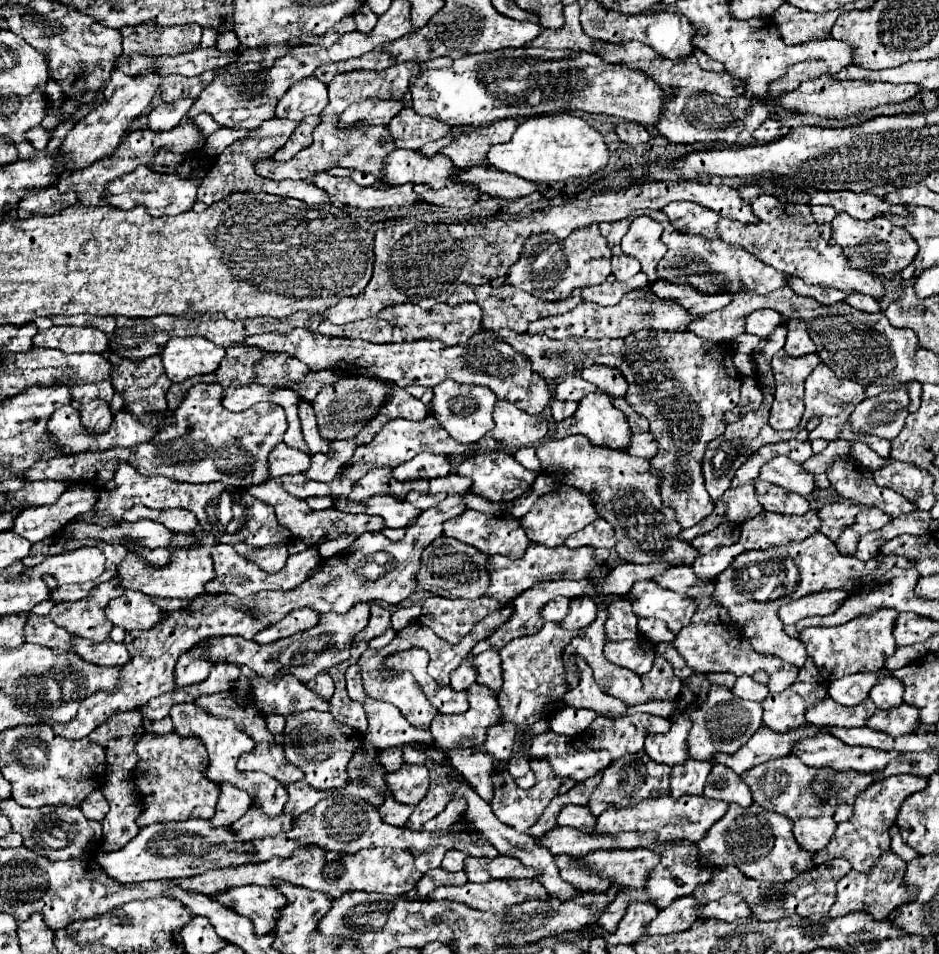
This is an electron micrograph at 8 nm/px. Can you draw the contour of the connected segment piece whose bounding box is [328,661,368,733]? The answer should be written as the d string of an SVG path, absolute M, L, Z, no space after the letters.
M342 661L338 665L334 665L328 673L330 677L334 679L336 683L336 691L330 699L330 705L332 705L332 715L334 719L338 719L340 723L344 725L350 725L354 727L356 731L360 733L366 733L366 727L368 727L368 721L366 721L366 713L364 713L364 707L362 703L358 701L352 701L346 693L346 681L344 681L344 673L348 669L348 661Z

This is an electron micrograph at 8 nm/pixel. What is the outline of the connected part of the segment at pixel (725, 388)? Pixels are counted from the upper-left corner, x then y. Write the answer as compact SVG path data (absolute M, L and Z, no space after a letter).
M508 329L493 332L493 336L512 345L514 351L530 359L532 371L542 375L544 379L556 379L560 375L572 375L574 369L582 371L590 365L606 365L614 367L622 373L622 377L628 381L632 391L632 409L646 417L650 421L650 433L658 439L658 455L650 459L654 471L662 475L662 503L676 511L678 525L682 529L688 529L696 523L700 523L710 511L714 509L714 503L704 489L704 477L702 477L702 457L706 451L706 445L722 435L726 429L724 413L732 411L738 405L740 397L740 375L732 363L734 349L726 343L714 343L698 339L690 331L638 331L634 335L622 337L622 339L562 339L554 341L546 335L526 335L516 333Z

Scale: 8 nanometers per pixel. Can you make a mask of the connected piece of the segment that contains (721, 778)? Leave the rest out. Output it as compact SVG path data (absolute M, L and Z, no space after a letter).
M724 765L712 767L708 781L706 781L706 787L704 787L704 795L710 799L738 803L742 807L750 807L754 803L750 787L742 781L740 775L736 775L734 771L730 771Z

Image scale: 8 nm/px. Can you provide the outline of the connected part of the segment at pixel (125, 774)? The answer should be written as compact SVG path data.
M138 709L124 711L122 715L112 715L106 723L102 723L102 727L98 727L94 733L90 733L90 739L94 743L102 745L106 749L106 757L108 757L108 767L106 767L108 773L106 773L106 783L102 787L102 793L104 793L106 801L110 803L110 813L102 821L104 843L106 843L102 847L104 851L120 851L140 831L136 827L136 819L142 813L142 803L140 803L140 795L138 795L138 789L134 787L134 779L132 779L132 769L138 763L138 755L134 755L134 743L140 737L142 737L142 713Z

